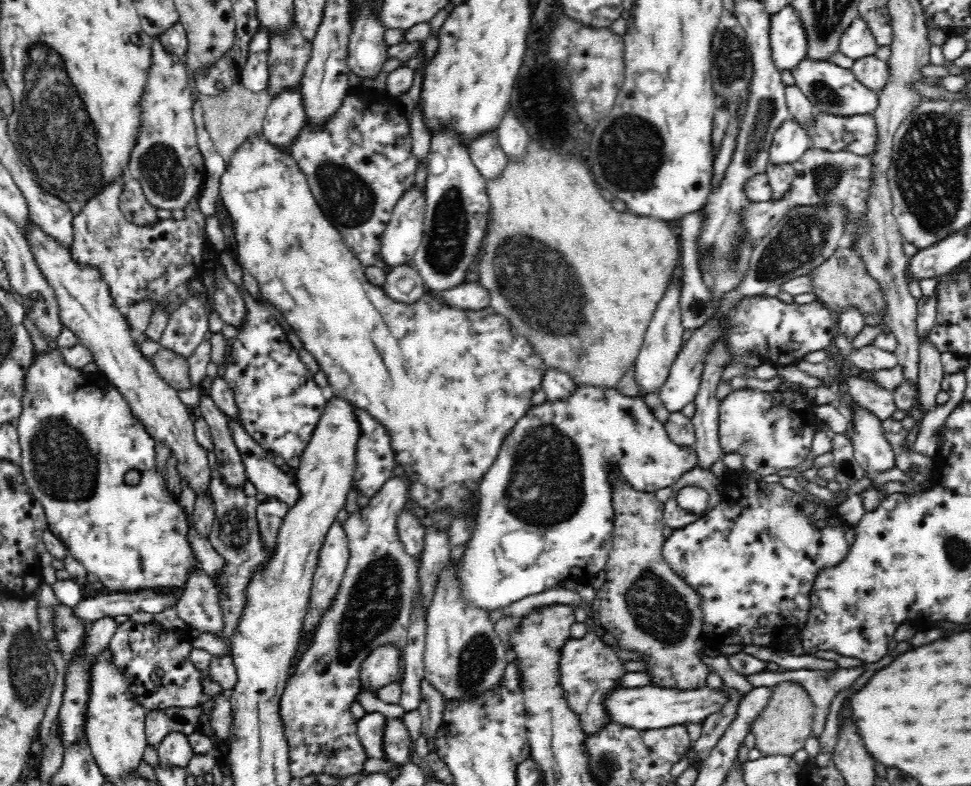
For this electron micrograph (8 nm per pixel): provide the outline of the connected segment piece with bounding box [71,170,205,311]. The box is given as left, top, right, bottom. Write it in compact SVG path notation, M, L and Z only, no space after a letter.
M122 170L90 201L82 204L82 212L73 219L73 257L82 265L102 269L115 305L121 310L125 311L142 300L158 304L164 298L174 310L186 298L199 296L189 288L188 282L205 271L205 217L199 210L200 191L192 196L192 201L184 209L184 220L159 220L152 225L140 226L130 223L119 208L119 196L127 178L128 171Z

